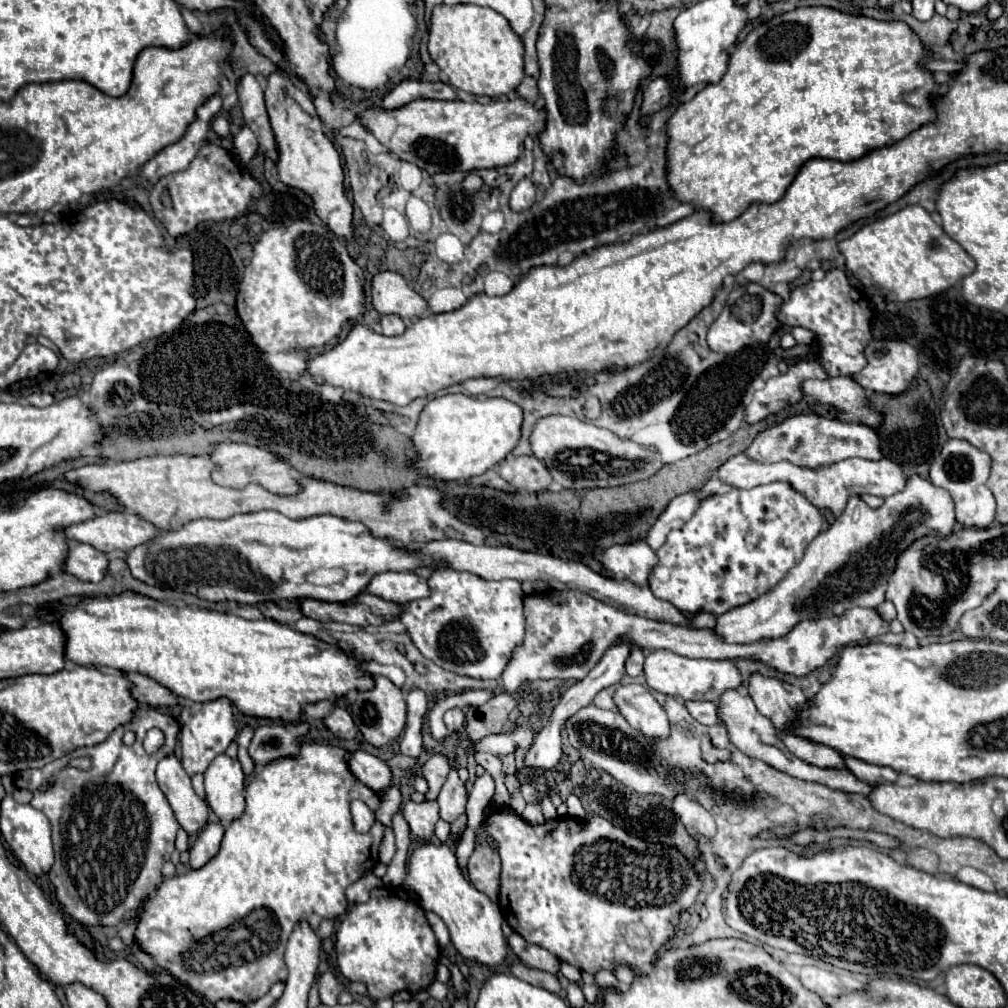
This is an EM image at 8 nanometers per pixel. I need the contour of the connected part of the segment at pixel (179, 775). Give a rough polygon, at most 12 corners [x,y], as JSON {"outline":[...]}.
{"outline":[[175,756],[159,762],[157,782],[189,836],[207,826],[209,806]]}

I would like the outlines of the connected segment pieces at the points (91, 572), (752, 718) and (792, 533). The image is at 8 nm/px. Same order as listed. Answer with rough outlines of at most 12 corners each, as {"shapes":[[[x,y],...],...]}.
{"shapes":[[[73,544],[63,572],[99,582],[107,558],[89,544]],[[737,690],[719,698],[729,740],[747,756],[809,782],[869,796],[845,768],[787,750],[771,720]],[[783,482],[711,496],[671,530],[651,592],[717,616],[819,536]]]}

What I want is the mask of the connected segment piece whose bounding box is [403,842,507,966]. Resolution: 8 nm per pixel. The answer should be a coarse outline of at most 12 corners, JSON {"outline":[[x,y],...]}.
{"outline":[[419,844],[403,882],[465,960],[507,956],[499,906],[447,844]]}

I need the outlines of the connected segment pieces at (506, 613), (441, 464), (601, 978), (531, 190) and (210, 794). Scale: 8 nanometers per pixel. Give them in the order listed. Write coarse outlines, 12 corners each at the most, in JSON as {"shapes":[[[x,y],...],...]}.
{"shapes":[[[435,568],[401,606],[419,652],[499,678],[523,642],[517,580]],[[505,398],[431,400],[413,446],[423,478],[463,482],[519,444]],[[607,970],[595,974],[595,986],[601,990],[621,990],[615,974]],[[529,178],[519,180],[511,192],[511,210],[531,208],[535,186]],[[217,756],[205,772],[207,802],[221,824],[243,816],[239,760]]]}

